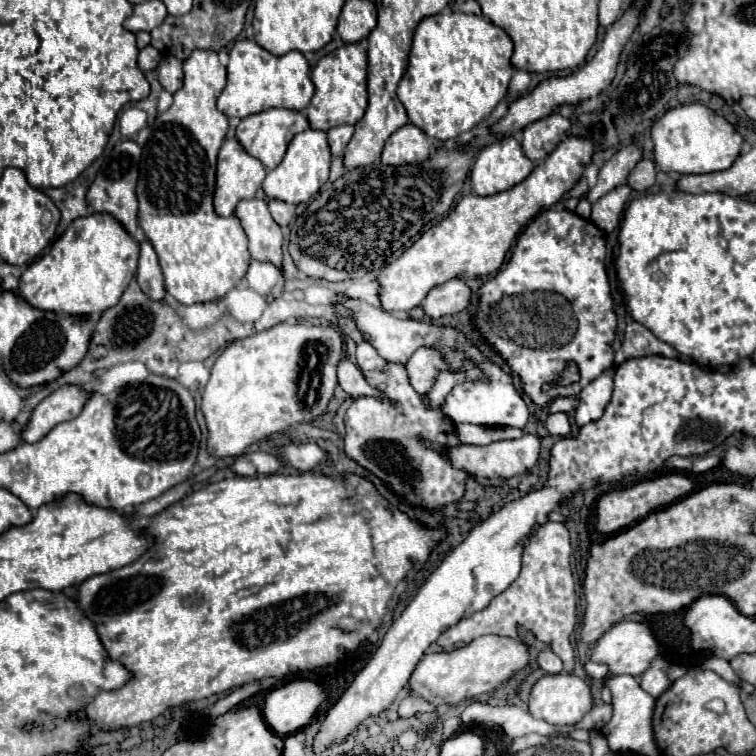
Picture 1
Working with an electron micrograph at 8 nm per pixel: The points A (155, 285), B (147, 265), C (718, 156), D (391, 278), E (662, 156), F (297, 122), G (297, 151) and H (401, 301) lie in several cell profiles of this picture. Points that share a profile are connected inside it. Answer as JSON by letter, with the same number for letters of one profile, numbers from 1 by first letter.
{"A":1,"B":1,"C":2,"D":3,"E":2,"F":4,"G":5,"H":3}

